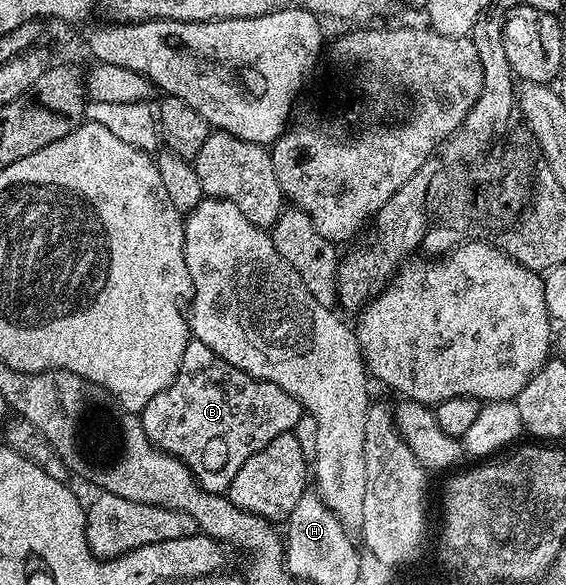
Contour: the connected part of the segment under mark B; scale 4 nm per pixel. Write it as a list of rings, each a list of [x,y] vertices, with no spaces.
[[[191,340],[175,380],[139,412],[139,424],[149,441],[174,454],[209,494],[225,494],[235,472],[255,452],[267,448],[280,434],[296,431],[303,407],[279,384],[252,378],[227,364],[207,344]]]

